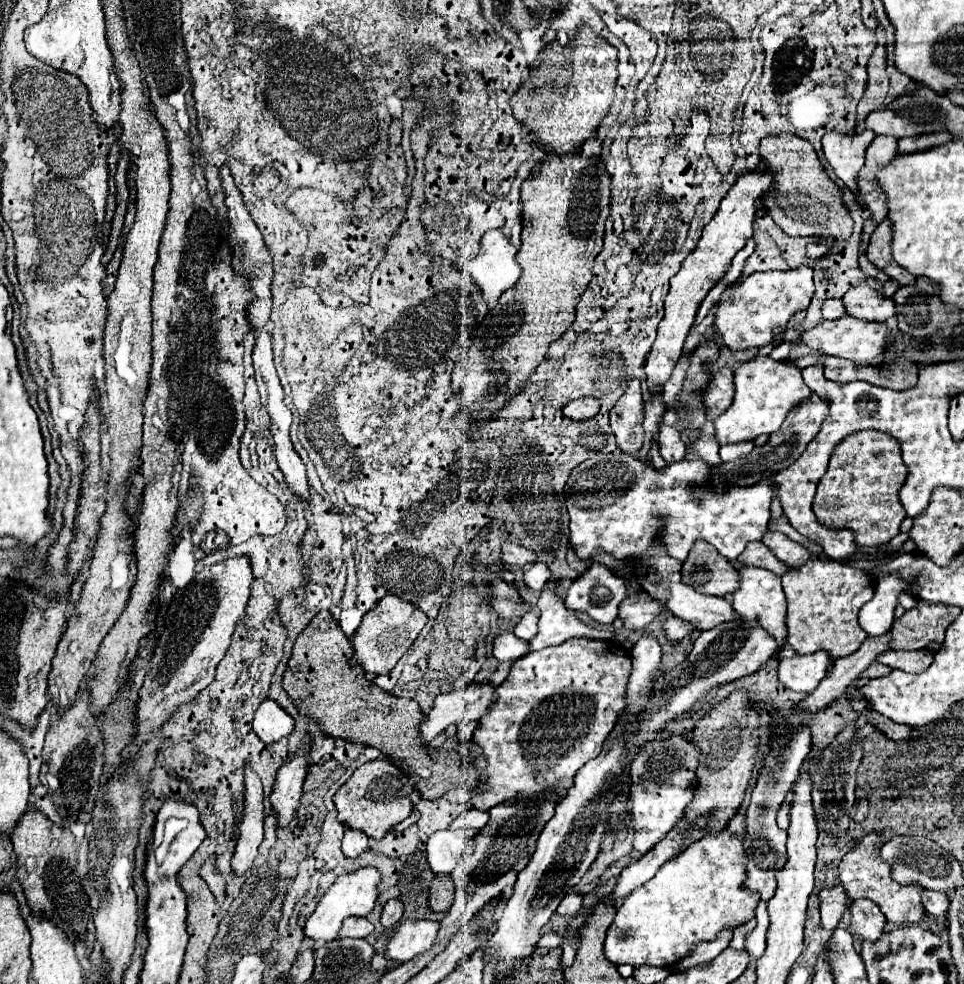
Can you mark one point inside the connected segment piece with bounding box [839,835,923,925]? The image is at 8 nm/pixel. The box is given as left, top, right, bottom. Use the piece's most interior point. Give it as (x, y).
(863, 874)

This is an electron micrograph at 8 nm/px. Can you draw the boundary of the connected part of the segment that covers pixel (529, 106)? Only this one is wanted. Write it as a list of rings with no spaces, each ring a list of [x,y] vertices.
[[[581,29],[575,41],[569,41],[565,47],[561,47],[557,41],[547,45],[537,59],[537,65],[531,73],[531,77],[517,89],[517,93],[513,95],[513,113],[515,119],[521,121],[523,125],[529,127],[529,131],[537,137],[539,147],[549,155],[569,155],[569,153],[577,153],[581,149],[581,145],[593,137],[603,119],[609,113],[609,107],[613,103],[615,97],[615,83],[617,83],[617,49],[613,45],[609,45],[605,39],[601,39],[599,35],[595,35],[591,29]]]

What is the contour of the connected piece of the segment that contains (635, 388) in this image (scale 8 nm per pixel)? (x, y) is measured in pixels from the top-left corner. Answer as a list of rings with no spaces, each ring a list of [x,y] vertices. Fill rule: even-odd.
[[[631,379],[627,391],[609,413],[611,429],[617,437],[617,447],[629,455],[637,455],[643,445],[645,431],[641,429],[641,421],[645,413],[641,413],[641,401],[643,401],[641,383],[639,379]]]

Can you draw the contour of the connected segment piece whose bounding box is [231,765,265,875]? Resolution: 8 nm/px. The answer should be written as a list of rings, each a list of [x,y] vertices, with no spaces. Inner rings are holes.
[[[245,767],[245,811],[243,821],[239,825],[239,837],[237,837],[237,849],[231,861],[231,867],[235,873],[243,875],[255,861],[257,847],[263,841],[263,787],[255,771]]]

